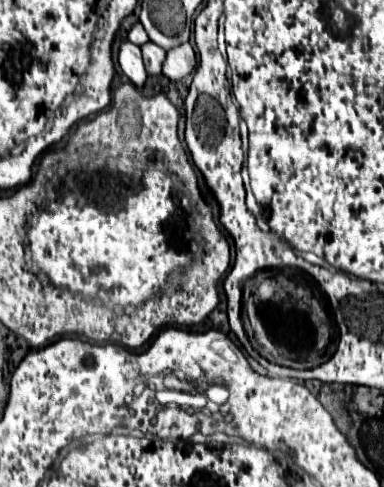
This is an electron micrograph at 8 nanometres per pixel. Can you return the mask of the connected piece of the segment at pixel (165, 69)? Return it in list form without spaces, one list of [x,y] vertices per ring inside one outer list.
[[[180,43],[174,49],[166,51],[166,59],[162,63],[162,73],[170,81],[178,81],[178,79],[184,79],[188,73],[192,73],[194,65],[196,65],[194,49],[190,47],[190,43]]]

